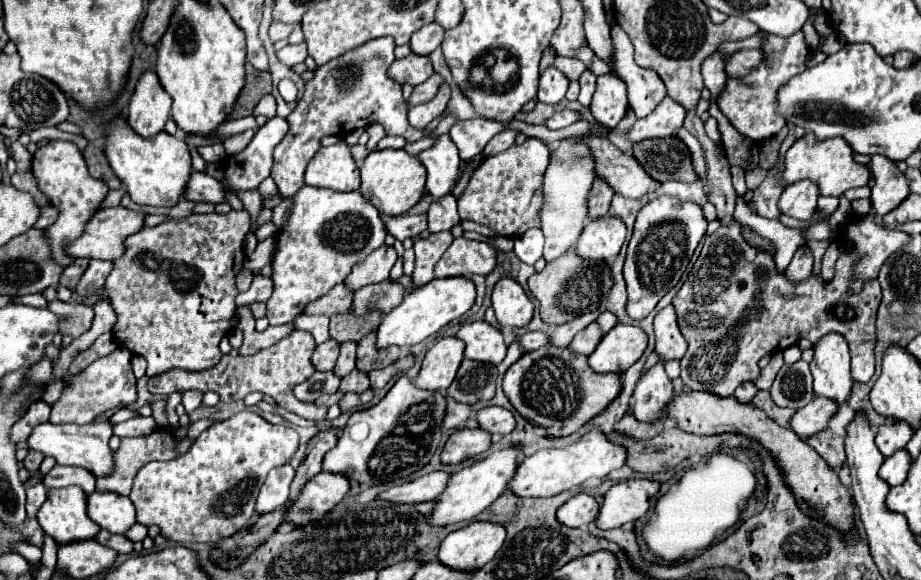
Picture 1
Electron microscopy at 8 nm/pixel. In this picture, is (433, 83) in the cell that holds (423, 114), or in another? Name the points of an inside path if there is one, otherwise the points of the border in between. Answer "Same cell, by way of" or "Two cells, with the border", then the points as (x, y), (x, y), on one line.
Two cells, with the border (408, 108), (431, 101), (440, 92), (441, 85), (446, 84)

